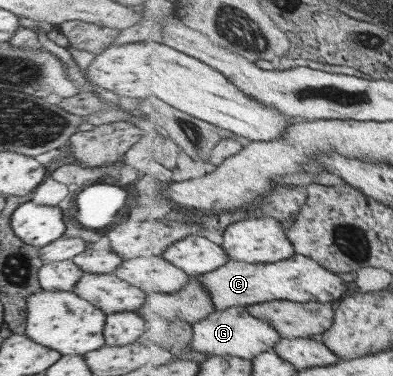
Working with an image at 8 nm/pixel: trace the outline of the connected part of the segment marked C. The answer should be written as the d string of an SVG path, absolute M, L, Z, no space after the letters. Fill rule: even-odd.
M295 253L290 259L274 263L248 263L230 259L224 267L210 274L200 275L199 281L210 292L216 309L223 310L234 306L249 306L278 299L293 302L333 302L343 299L348 291L344 279L323 267L321 263Z

